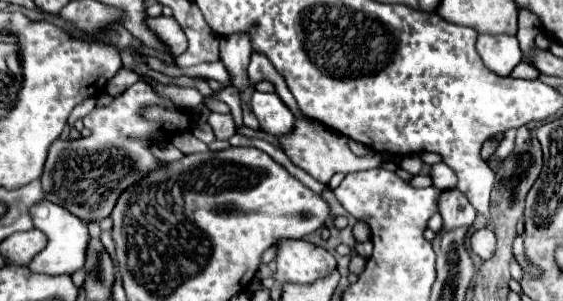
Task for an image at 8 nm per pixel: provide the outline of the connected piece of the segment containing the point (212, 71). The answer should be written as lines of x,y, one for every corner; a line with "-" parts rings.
221,61
217,63
203,63
203,65
195,65
197,69
193,71
193,75
205,77
205,79
215,79
221,85
229,85
229,73
225,73
225,65
221,65

